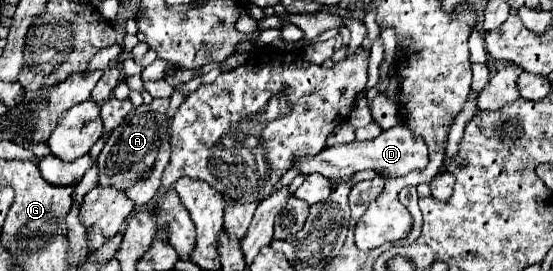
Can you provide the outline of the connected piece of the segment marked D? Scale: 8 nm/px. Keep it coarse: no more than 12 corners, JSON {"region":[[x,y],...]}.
{"region":[[408,126],[296,160],[330,180],[376,170],[384,178],[428,166],[428,146]]}

